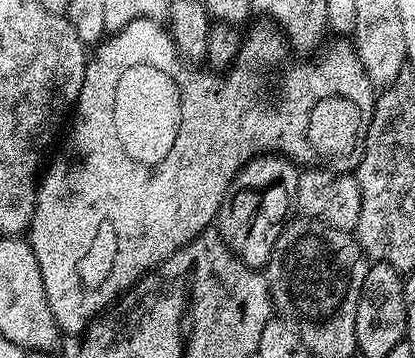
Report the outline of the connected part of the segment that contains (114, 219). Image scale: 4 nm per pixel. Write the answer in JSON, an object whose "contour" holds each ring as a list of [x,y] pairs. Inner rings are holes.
{"contour":[[[153,18],[132,20],[122,30],[113,31],[109,37],[97,43],[95,50],[98,51],[95,54],[93,51],[92,57],[87,61],[84,84],[80,88],[77,102],[72,107],[74,123],[70,126],[70,135],[67,136],[62,151],[55,156],[54,163],[47,170],[45,167],[37,183],[34,211],[28,227],[28,241],[40,266],[44,292],[48,296],[48,308],[52,308],[52,316],[63,335],[81,335],[103,310],[107,309],[119,295],[129,290],[138,279],[146,277],[165,258],[172,256],[198,234],[206,231],[218,217],[218,210],[222,206],[222,201],[226,199],[226,191],[230,189],[230,181],[242,171],[242,167],[251,158],[256,158],[259,154],[277,152],[281,157],[289,158],[302,168],[325,166],[331,170],[357,171],[364,156],[366,137],[376,101],[376,87],[366,75],[366,66],[358,57],[357,50],[349,41],[334,40],[338,42],[327,48],[323,58],[318,58],[315,62],[298,62],[295,66],[286,66],[282,70],[288,42],[279,29],[270,26],[254,26],[250,30],[250,35],[247,33],[243,37],[242,45],[238,47],[238,56],[228,72],[230,78],[226,79],[222,79],[223,75],[213,69],[191,68],[183,62],[178,57],[178,49],[170,39],[167,27]]]}

